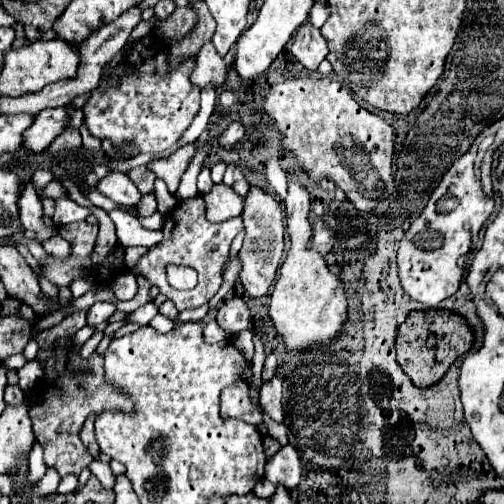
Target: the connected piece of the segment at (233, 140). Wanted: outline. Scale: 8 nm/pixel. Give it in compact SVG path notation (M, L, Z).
M232 121L232 123L222 131L222 135L218 137L218 143L220 143L220 147L224 147L224 149L234 149L242 137L244 137L244 125L242 125L240 121Z

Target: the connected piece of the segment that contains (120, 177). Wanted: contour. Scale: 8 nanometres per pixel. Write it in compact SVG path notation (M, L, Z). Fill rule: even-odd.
M112 171L108 177L98 181L98 191L120 205L136 205L142 197L130 177L120 171Z

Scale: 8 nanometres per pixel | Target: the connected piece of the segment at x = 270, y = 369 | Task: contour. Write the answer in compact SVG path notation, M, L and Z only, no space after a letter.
M271 353L267 356L264 362L263 370L262 370L262 382L266 383L271 380L271 378L275 375L277 369L277 358L274 353Z

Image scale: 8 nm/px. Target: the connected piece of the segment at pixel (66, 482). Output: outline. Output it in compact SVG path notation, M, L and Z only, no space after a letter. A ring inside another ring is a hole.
M66 475L63 477L56 489L56 493L58 494L65 494L68 492L72 492L78 486L78 477L75 475Z

